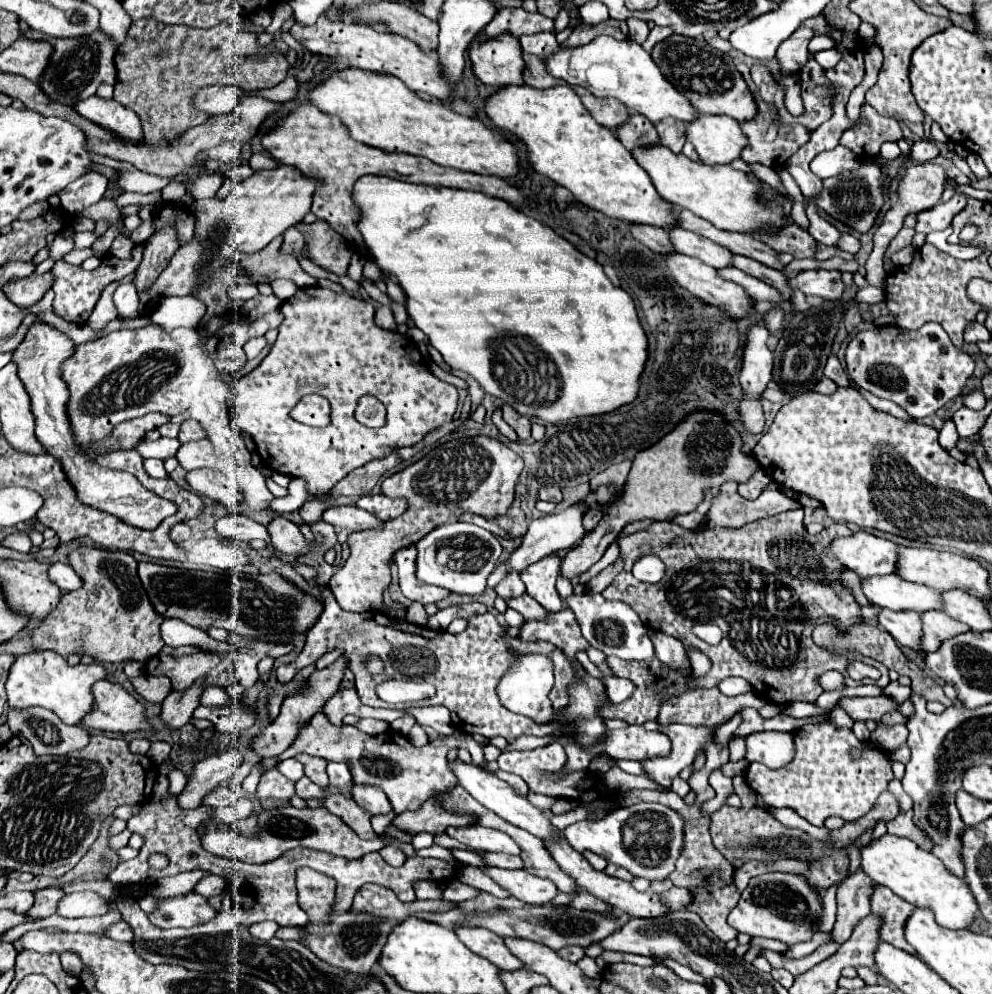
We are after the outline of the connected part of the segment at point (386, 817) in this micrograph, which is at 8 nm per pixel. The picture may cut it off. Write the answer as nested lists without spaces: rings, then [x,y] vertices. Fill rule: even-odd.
[[[394,811],[387,814],[376,815],[371,818],[371,825],[376,834],[383,834],[386,828],[392,822],[392,819],[396,816]]]

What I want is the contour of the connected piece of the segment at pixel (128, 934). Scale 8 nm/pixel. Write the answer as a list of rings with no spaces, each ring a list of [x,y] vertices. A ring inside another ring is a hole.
[[[120,921],[120,923],[112,925],[106,935],[110,935],[112,939],[118,939],[118,941],[132,941],[132,927],[126,921]]]

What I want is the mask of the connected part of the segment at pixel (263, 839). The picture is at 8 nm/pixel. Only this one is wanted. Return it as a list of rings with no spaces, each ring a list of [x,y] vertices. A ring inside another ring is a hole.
[[[292,805],[288,807],[278,807],[272,811],[264,811],[258,815],[258,827],[260,827],[260,839],[250,839],[244,837],[238,829],[218,829],[210,831],[202,837],[202,845],[218,855],[218,857],[228,857],[234,861],[242,863],[266,863],[276,857],[280,857],[284,851],[294,849],[294,847],[310,847],[318,851],[326,851],[338,857],[346,859],[356,859],[362,857],[364,853],[378,851],[386,845],[384,839],[374,839],[374,841],[362,841],[340,817],[332,815],[328,809],[318,807],[318,809],[296,809]]]

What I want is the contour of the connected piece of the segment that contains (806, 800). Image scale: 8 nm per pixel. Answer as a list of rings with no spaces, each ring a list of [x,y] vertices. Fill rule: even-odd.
[[[830,721],[808,723],[808,725],[804,725],[802,729],[798,729],[794,733],[796,755],[794,755],[792,763],[788,763],[788,765],[784,765],[780,769],[768,769],[764,765],[750,765],[748,771],[746,771],[746,783],[752,787],[752,791],[758,797],[762,797],[762,803],[766,807],[792,807],[800,817],[804,817],[806,821],[810,821],[816,827],[822,827],[824,821],[830,815],[838,815],[838,817],[842,817],[846,821],[854,821],[854,819],[866,815],[868,809],[872,809],[878,795],[882,791],[886,791],[890,779],[894,779],[892,769],[890,769],[890,759],[896,759],[896,761],[902,761],[902,763],[908,763],[908,759],[910,759],[908,745],[902,745],[892,755],[884,753],[880,749],[872,749],[872,751],[866,751],[862,755],[862,759],[854,761],[850,757],[850,753],[848,753],[850,747],[854,747],[854,745],[860,745],[860,741],[854,737],[852,729],[846,729],[846,727],[836,729],[836,725],[832,725]]]

